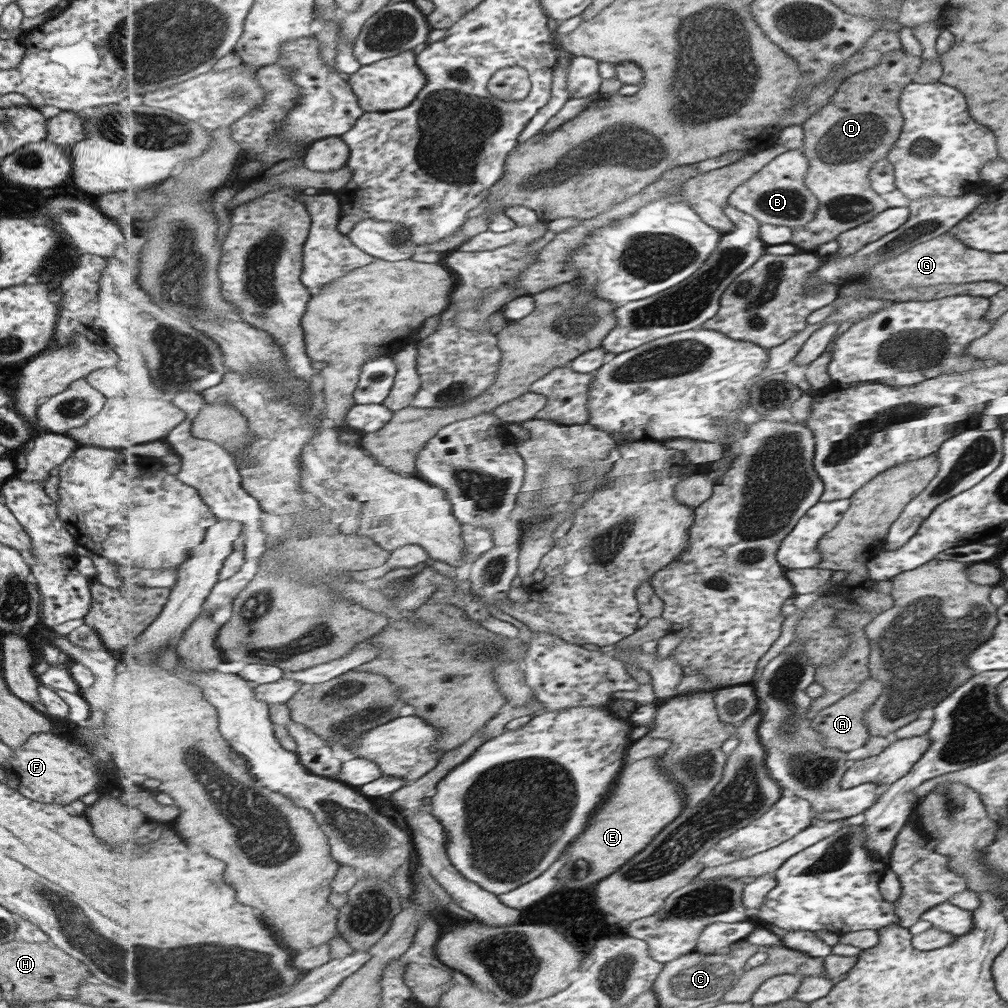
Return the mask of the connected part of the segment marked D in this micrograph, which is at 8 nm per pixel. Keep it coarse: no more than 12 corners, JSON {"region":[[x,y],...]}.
{"region":[[891,50],[801,124],[818,200],[800,252],[888,207],[868,173],[905,122],[919,57]]}

